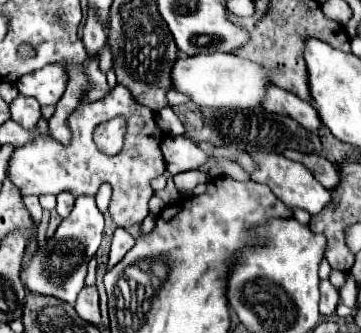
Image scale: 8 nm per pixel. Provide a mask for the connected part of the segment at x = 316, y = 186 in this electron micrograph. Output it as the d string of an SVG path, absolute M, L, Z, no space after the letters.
M252 153L252 159L256 161L256 171L250 175L252 181L268 185L274 191L274 195L282 199L288 207L292 209L302 207L304 211L314 215L314 213L320 213L330 203L330 191L322 187L302 163L290 161L278 153Z

